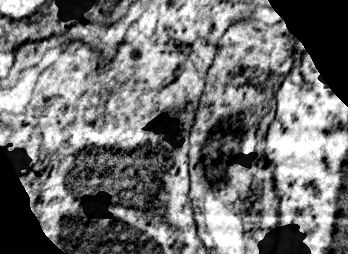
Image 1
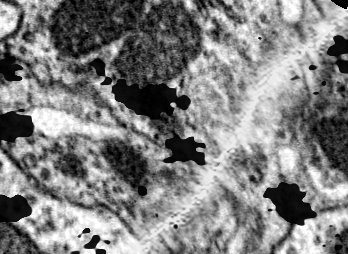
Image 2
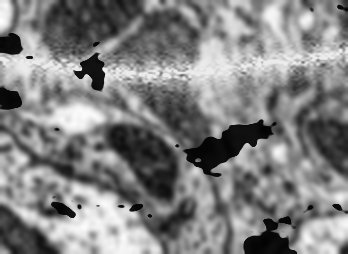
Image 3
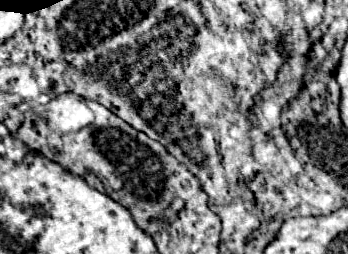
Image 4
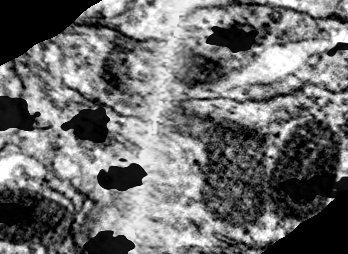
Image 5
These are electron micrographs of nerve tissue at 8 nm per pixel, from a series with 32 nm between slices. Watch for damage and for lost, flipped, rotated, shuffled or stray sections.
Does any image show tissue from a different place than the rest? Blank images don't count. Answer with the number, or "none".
none

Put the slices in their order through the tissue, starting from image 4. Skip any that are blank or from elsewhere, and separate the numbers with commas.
4, 3, 1, 5, 2

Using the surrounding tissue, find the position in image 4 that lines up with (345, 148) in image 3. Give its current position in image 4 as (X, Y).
(335, 151)

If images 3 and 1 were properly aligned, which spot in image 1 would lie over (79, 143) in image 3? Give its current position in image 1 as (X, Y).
(243, 212)

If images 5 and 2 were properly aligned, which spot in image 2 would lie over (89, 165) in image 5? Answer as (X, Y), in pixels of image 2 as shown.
(264, 144)

